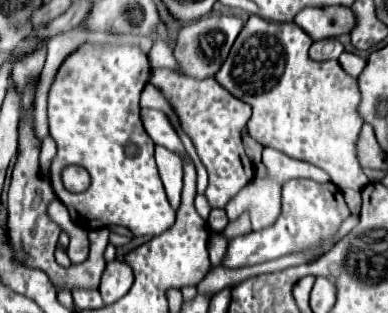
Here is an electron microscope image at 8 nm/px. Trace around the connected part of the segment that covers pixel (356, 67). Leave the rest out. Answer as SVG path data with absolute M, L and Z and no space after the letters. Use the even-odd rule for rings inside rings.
M341 53L341 57L339 57L339 63L341 63L341 67L349 73L349 75L353 75L353 77L357 77L361 71L363 71L363 67L365 67L365 59L361 59L359 55L355 55L355 53Z

